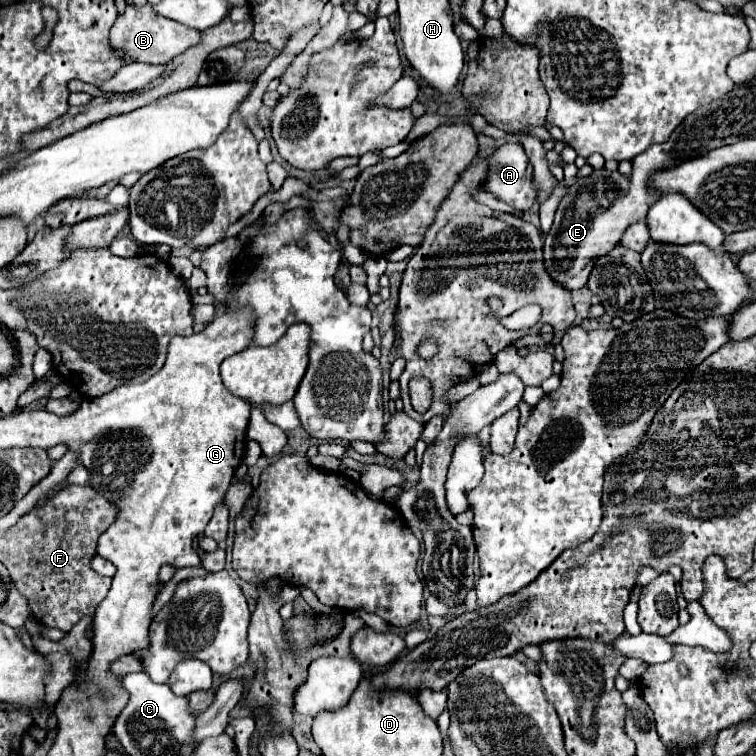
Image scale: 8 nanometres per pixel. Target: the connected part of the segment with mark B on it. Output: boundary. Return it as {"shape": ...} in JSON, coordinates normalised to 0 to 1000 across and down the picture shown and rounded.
{"shape":[[[200,5],[192,8],[168,8],[165,19],[152,26],[147,37],[144,58],[155,69],[160,79],[173,82],[189,82],[189,85],[218,85],[245,69],[250,61],[261,58],[266,45],[258,37],[247,37],[237,29],[229,29],[224,24],[216,24],[210,19],[202,19]]]}

